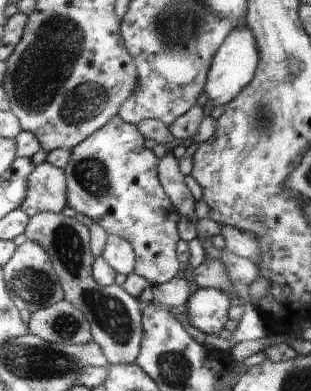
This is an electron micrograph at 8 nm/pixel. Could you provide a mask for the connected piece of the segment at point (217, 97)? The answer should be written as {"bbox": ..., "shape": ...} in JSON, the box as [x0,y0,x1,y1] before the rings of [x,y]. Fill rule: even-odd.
{"bbox":[203,26,259,107],"shape":[[[238,26],[233,31],[230,31],[226,35],[218,53],[216,53],[210,74],[207,77],[206,87],[203,89],[208,95],[207,105],[215,107],[221,104],[229,104],[235,100],[254,80],[259,60],[259,49],[256,46],[255,37],[251,30],[248,27]]]}

